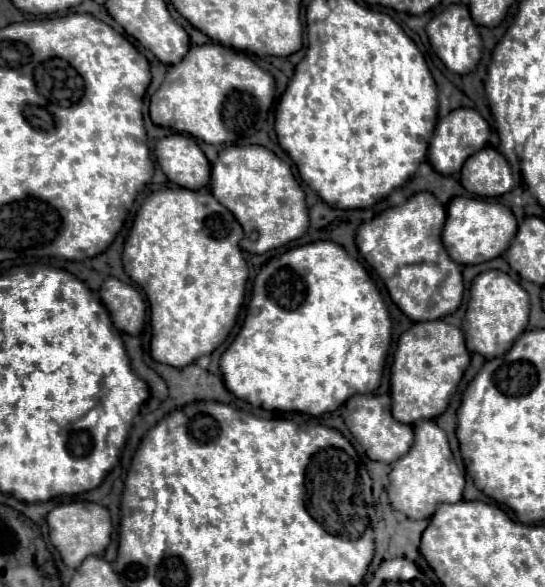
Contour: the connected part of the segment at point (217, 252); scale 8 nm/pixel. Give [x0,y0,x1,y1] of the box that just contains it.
[122,187,249,369]

